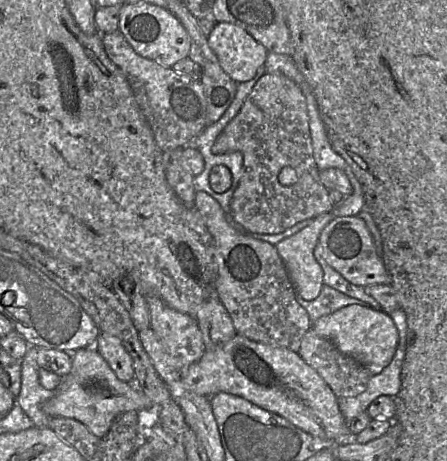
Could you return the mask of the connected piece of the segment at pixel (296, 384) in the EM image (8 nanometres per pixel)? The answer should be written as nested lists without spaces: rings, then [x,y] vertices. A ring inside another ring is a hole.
[[[237,333],[230,340],[206,350],[200,360],[182,369],[181,374],[183,386],[196,394],[213,396],[219,392],[226,392],[241,396],[265,410],[282,416],[315,437],[337,444],[353,439],[348,422],[340,411],[338,397],[299,353],[287,348],[256,342]]]

